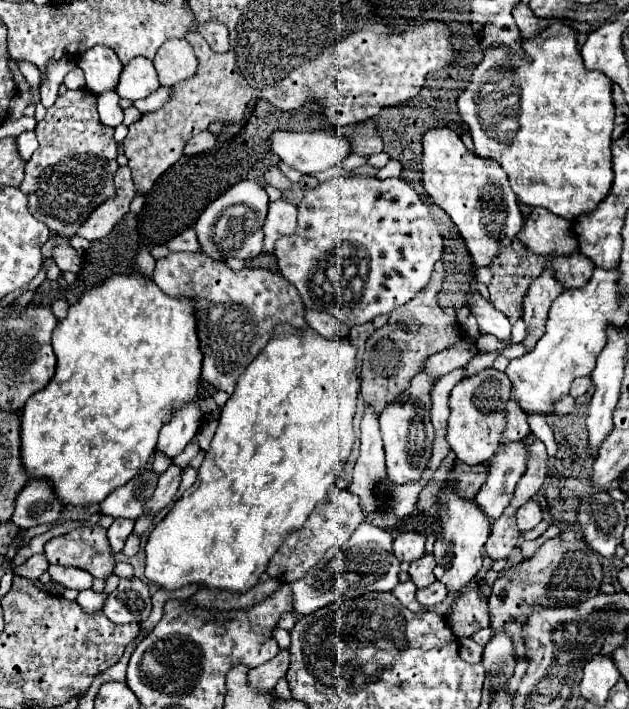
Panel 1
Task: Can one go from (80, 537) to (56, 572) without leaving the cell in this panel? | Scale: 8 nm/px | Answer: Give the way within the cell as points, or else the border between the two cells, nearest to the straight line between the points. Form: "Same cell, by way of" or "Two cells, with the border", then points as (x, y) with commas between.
Two cells, with the border (50, 565), (60, 564), (61, 566), (80, 568), (92, 574), (95, 578)

